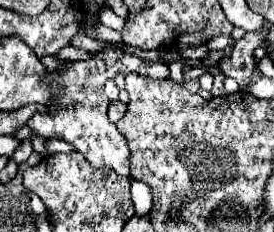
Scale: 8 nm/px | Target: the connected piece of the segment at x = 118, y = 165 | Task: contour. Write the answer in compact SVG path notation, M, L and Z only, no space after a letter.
M104 49L88 61L68 63L66 69L54 75L48 75L48 81L58 79L64 91L60 99L52 101L50 113L44 113L44 115L36 113L28 121L28 127L34 129L44 139L64 139L72 143L76 151L80 151L90 161L92 167L110 167L118 175L128 175L130 149L122 133L116 129L116 125L106 115L108 97L104 95L103 87L108 79L114 79L118 73L130 73L130 71L136 71L140 75L158 77L158 79L164 79L170 75L170 69L166 63L150 63L136 55L122 53L120 49Z

